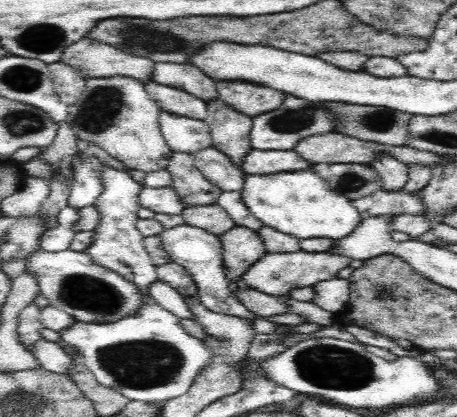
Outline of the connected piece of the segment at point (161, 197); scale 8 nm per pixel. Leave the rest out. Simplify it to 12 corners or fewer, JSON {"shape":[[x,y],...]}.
{"shape":[[144,186],[139,204],[155,213],[186,208],[173,186]]}

